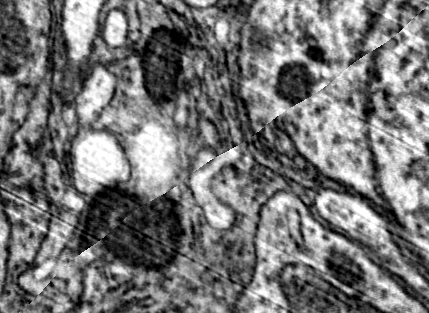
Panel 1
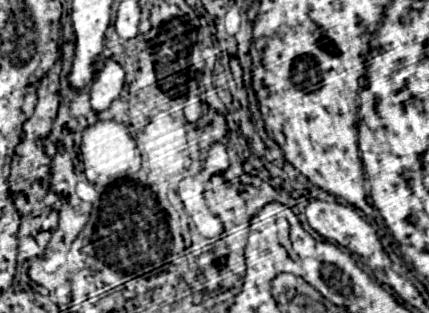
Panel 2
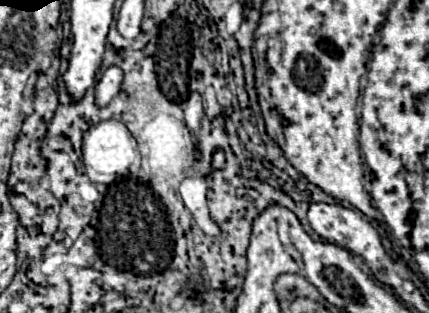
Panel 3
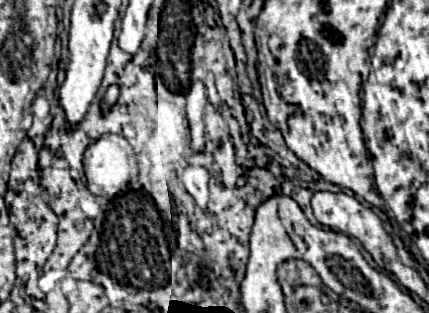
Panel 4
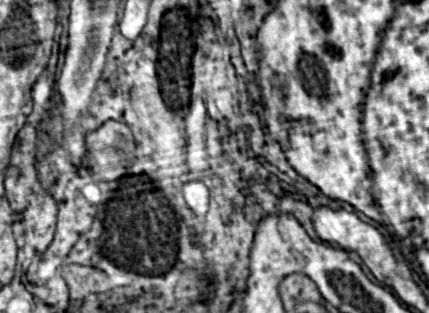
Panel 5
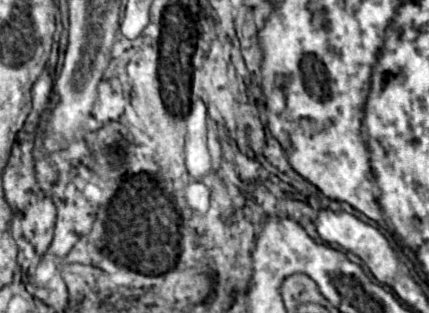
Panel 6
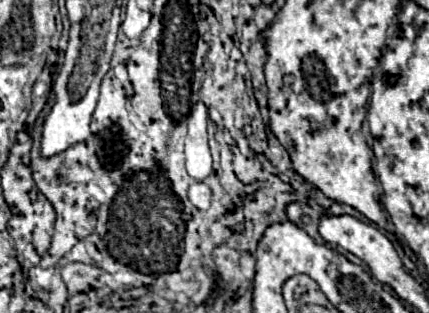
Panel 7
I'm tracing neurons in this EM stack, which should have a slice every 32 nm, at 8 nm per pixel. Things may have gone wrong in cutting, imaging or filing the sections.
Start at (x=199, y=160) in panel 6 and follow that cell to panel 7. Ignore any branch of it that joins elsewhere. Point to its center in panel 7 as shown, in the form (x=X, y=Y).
(x=198, y=155)

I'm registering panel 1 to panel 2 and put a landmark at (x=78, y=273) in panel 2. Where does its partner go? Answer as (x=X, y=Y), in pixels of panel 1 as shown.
(x=89, y=264)

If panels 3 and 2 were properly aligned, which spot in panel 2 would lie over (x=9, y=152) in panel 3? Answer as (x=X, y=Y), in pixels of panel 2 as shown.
(x=9, y=152)

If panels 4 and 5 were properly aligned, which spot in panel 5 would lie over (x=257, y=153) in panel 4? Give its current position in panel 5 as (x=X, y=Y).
(x=256, y=167)

